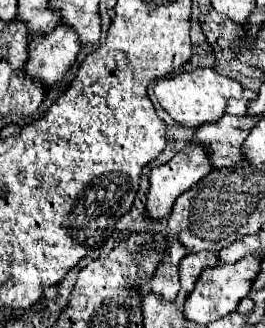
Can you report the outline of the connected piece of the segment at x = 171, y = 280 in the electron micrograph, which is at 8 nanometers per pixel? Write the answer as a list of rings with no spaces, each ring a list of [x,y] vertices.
[[[161,263],[157,273],[151,279],[145,279],[141,289],[141,297],[149,293],[157,293],[165,301],[175,301],[179,293],[179,277],[177,277],[177,267],[171,263]]]

